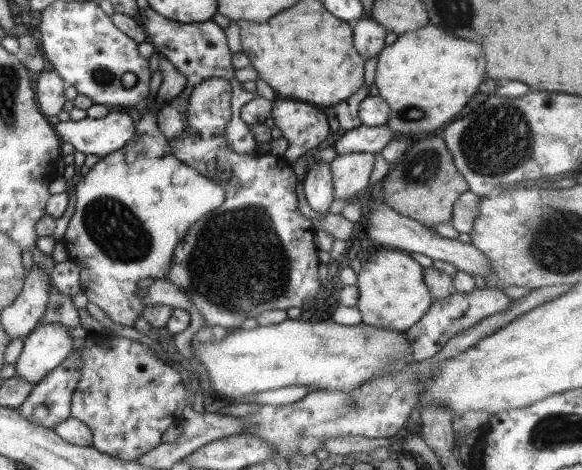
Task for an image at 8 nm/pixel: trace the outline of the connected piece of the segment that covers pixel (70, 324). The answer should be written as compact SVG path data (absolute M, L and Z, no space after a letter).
M49 279L49 302L48 308L43 317L41 317L40 324L59 324L71 331L81 327L81 319L79 319L79 313L73 298L71 295L61 293L52 280Z

